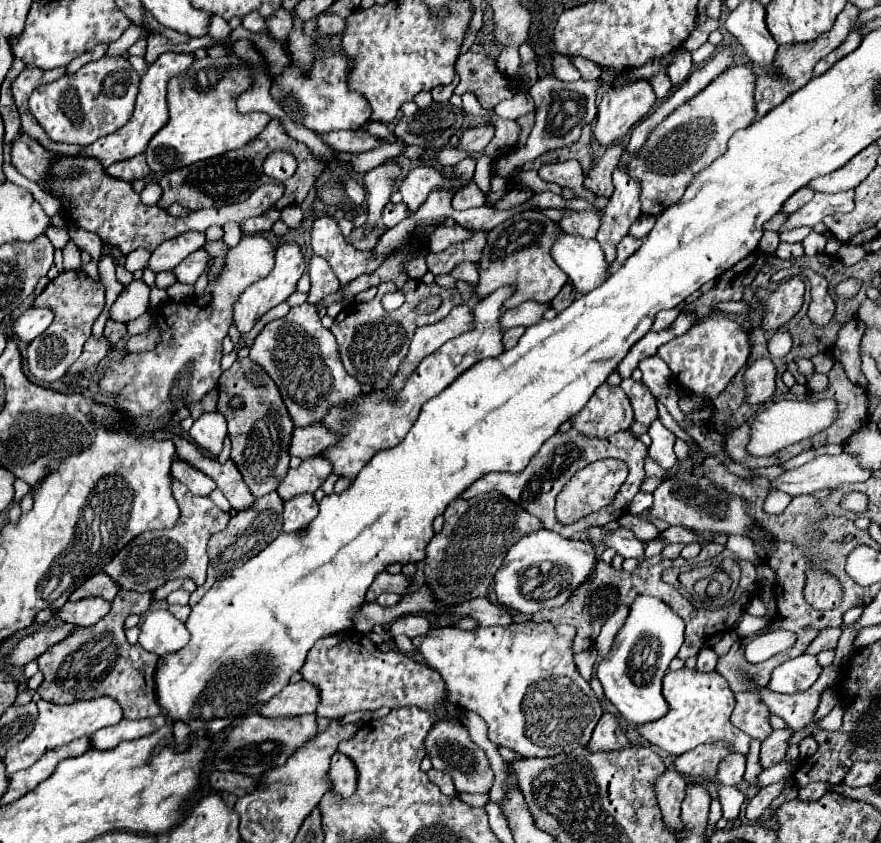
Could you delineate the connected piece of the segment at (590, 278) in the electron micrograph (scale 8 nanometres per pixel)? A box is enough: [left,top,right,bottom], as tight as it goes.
[551,233,609,295]

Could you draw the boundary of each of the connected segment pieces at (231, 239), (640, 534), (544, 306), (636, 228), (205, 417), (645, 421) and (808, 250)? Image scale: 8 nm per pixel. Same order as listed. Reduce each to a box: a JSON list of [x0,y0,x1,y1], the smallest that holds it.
[[223,222,242,248],[619,515,659,543],[501,301,551,331],[628,214,655,239],[189,411,227,457],[621,377,659,427],[803,233,827,255]]

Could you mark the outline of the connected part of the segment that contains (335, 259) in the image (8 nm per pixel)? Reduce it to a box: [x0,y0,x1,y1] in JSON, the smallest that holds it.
[311,215,391,285]

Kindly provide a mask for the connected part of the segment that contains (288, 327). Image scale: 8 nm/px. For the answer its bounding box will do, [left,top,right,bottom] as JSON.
[249,303,369,427]

